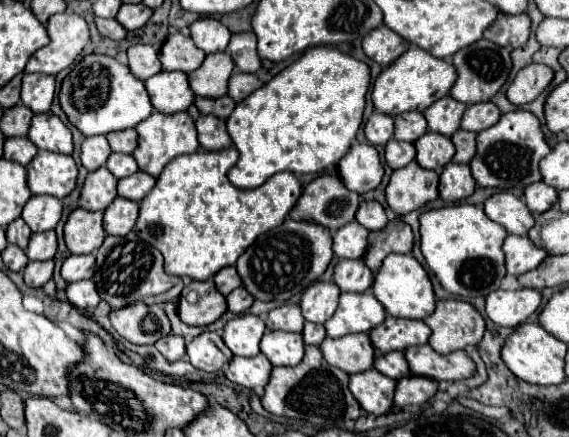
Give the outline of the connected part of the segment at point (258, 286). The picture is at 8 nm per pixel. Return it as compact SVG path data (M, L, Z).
M286 218L278 228L272 228L262 234L238 258L236 270L242 278L244 288L248 288L256 300L274 300L282 304L288 302L292 296L302 294L310 284L314 284L326 272L332 258L332 234L324 230L324 226Z

